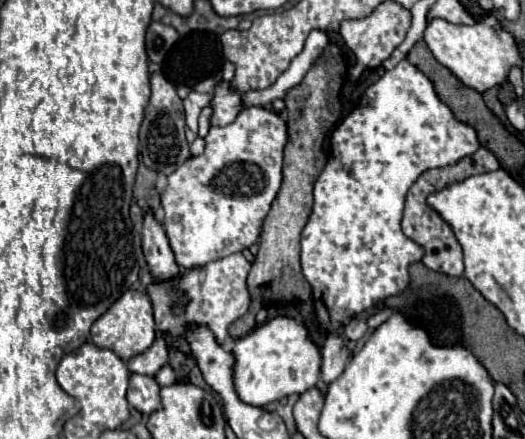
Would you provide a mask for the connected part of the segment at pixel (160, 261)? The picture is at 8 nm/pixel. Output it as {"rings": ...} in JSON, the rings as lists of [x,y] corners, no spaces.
{"rings":[[[152,210],[146,212],[146,216],[144,216],[142,250],[144,250],[146,262],[148,262],[154,278],[170,278],[170,274],[178,274],[180,266],[174,262],[174,254],[170,250],[164,228],[154,218]]]}

